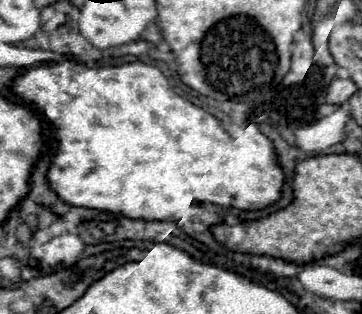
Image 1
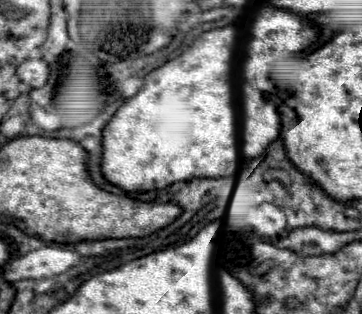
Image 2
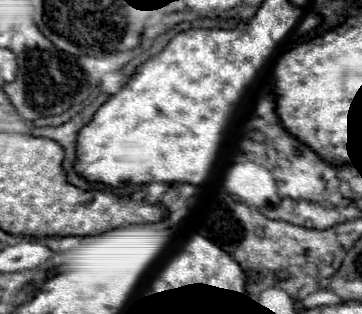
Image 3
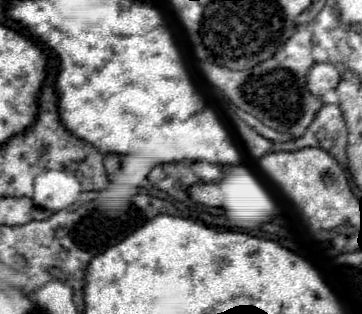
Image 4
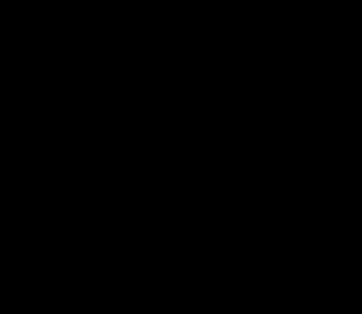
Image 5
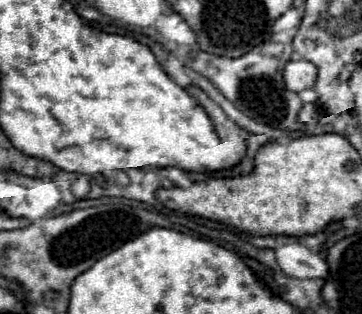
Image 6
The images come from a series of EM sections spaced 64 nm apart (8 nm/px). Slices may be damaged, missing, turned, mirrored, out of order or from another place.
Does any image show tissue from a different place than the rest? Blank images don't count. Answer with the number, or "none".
none

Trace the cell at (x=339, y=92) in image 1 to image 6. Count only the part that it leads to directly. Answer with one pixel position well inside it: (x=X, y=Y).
(x=298, y=75)

